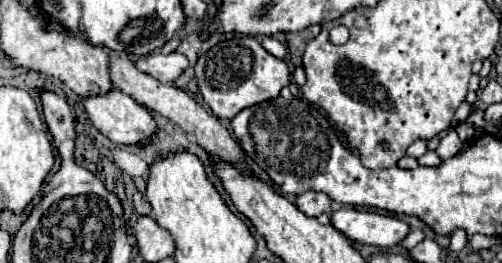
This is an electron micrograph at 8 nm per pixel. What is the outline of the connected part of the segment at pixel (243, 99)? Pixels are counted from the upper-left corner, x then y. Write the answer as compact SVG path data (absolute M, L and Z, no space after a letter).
M233 36L199 56L195 78L209 110L221 120L233 120L243 108L279 96L281 88L289 84L289 66L271 56L253 36Z

